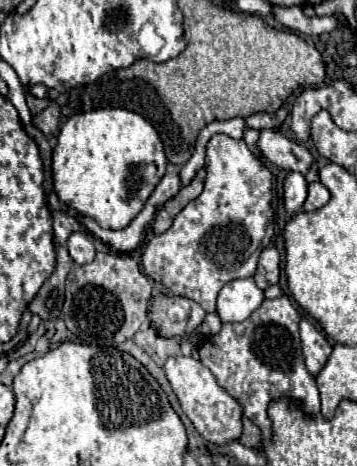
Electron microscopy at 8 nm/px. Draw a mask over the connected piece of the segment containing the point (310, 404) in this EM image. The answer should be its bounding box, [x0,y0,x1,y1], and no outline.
[199,295,319,441]

